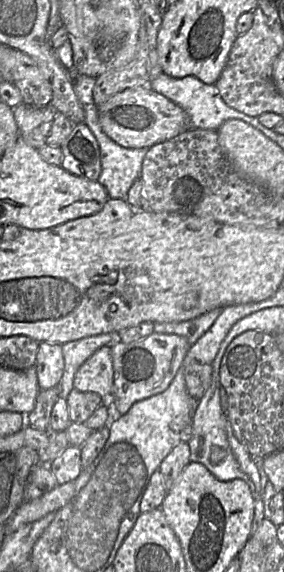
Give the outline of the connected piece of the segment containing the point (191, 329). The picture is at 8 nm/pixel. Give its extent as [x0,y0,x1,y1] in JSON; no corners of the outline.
[153,308,223,345]

